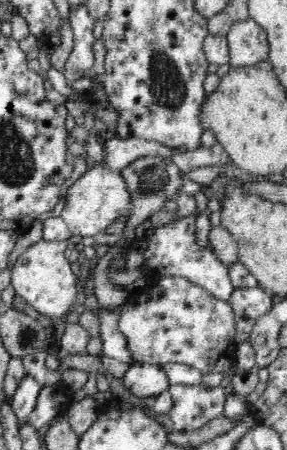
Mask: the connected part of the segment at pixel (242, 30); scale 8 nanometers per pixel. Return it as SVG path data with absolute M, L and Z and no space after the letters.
M257 21L233 22L226 39L230 48L231 67L249 66L268 60L268 37L266 30Z

